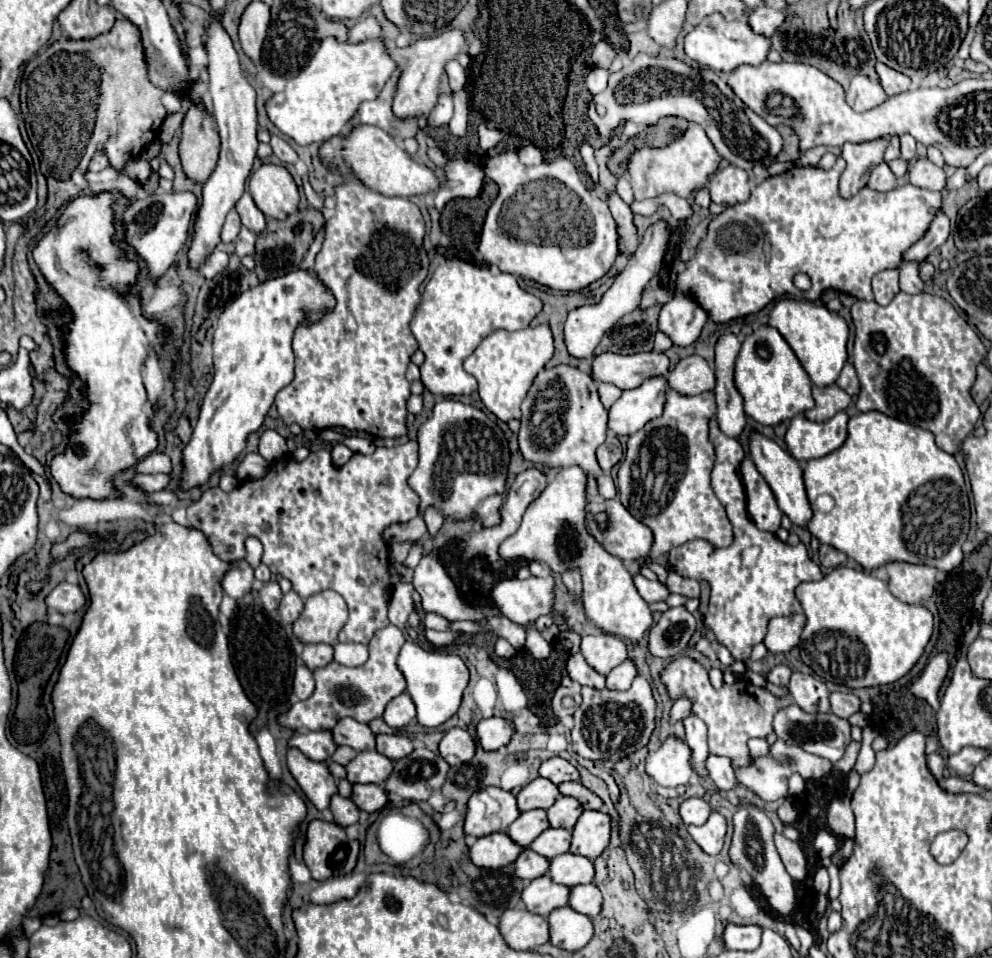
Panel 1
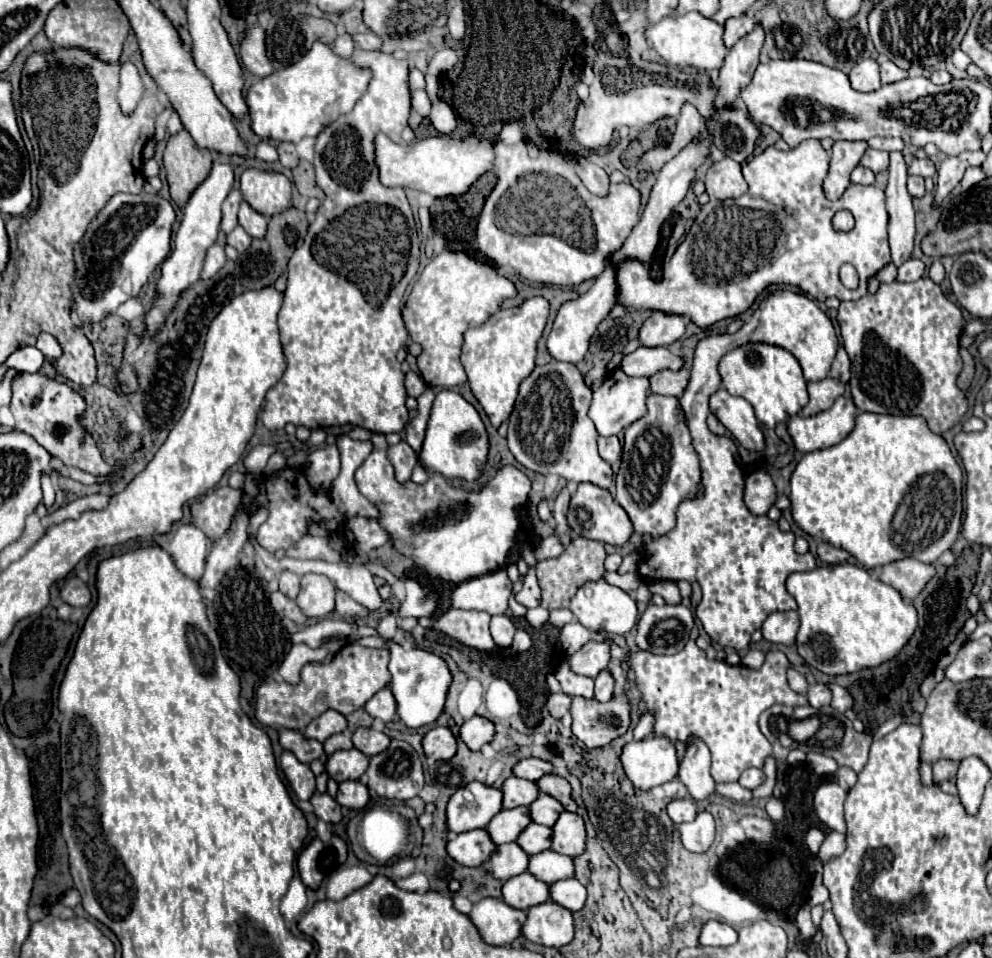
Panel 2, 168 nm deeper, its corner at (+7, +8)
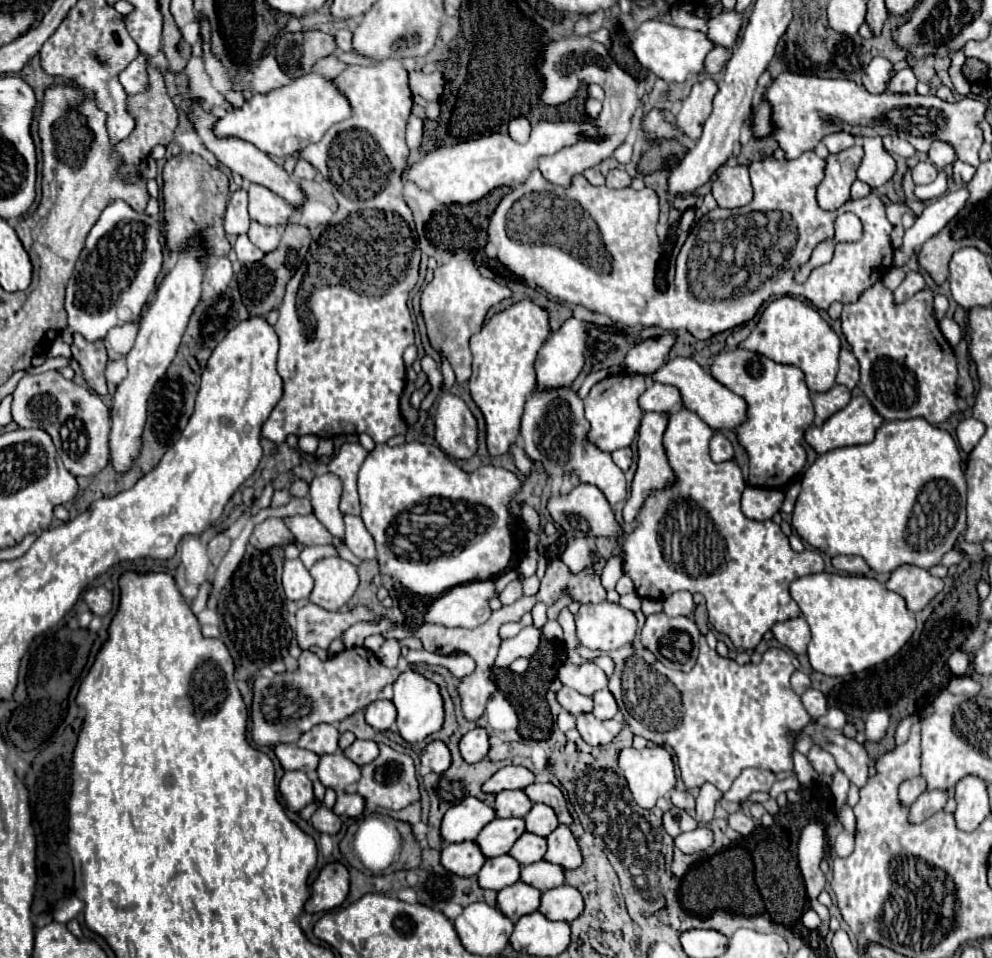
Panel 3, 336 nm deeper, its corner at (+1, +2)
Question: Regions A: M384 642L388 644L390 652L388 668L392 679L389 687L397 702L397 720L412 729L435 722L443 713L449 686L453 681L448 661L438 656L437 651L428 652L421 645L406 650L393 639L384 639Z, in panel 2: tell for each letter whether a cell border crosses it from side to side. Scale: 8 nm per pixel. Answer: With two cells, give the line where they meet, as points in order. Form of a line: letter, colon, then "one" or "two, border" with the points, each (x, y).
A: one

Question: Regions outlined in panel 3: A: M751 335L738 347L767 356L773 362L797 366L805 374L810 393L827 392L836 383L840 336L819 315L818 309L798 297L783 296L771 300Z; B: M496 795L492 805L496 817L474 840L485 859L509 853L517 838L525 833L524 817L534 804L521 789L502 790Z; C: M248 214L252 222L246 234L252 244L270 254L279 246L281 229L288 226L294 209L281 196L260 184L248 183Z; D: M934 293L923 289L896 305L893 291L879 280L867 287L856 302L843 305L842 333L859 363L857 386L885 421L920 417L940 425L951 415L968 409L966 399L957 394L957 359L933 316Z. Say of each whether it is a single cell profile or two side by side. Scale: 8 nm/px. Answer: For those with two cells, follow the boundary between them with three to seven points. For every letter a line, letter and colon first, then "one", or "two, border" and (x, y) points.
A: one
B: two, border (495, 817), (520, 817), (523, 819)
C: two, border (252, 221), (256, 220), (264, 225), (281, 228)
D: one

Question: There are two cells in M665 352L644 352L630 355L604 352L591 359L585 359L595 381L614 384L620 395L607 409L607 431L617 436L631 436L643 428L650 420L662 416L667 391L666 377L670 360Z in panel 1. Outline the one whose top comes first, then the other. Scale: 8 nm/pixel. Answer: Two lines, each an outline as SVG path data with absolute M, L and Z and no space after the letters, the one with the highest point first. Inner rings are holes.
M604 352L585 359L595 381L614 384L619 391L636 389L648 378L667 376L670 360L665 352L644 352L630 355Z
M665 376L648 378L636 389L623 390L607 409L607 431L617 436L631 436L650 420L662 416L667 391Z

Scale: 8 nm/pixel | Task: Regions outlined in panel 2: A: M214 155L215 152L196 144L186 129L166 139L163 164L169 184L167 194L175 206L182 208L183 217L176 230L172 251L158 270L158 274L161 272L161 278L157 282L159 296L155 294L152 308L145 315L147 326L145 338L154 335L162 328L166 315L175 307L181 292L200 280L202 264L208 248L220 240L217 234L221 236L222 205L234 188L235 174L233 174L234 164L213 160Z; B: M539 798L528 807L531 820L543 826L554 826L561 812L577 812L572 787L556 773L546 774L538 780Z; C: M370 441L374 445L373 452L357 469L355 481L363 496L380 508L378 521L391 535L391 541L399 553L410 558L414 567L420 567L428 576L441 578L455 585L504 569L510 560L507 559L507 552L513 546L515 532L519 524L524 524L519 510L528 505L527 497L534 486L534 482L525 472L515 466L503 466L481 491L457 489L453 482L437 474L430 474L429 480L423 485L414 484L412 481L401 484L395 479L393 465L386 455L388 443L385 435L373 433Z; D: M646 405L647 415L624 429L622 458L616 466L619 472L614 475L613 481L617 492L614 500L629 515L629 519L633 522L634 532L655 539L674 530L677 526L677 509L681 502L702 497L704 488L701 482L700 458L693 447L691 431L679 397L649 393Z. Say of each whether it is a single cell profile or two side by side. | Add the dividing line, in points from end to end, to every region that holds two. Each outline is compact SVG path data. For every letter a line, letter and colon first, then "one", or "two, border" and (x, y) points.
A: two, border (214, 160), (208, 173), (192, 190), (181, 207)
B: two, border (540, 791), (542, 790), (553, 795), (565, 810)
C: one
D: one

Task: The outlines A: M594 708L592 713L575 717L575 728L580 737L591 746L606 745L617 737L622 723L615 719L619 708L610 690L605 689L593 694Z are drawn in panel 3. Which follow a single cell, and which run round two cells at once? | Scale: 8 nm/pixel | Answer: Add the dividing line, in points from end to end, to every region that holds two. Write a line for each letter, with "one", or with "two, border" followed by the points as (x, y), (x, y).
A: two, border (592, 712), (600, 720), (614, 719)

